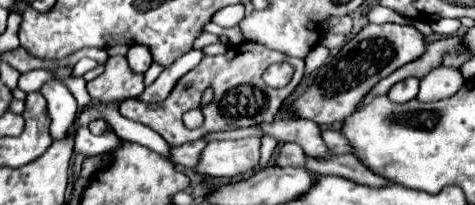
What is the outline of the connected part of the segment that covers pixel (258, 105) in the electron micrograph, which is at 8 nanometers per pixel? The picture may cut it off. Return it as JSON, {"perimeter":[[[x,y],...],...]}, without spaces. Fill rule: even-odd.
{"perimeter":[[[243,42],[239,46],[233,46],[223,56],[205,56],[195,70],[191,70],[189,74],[185,74],[181,78],[179,86],[173,88],[171,96],[165,102],[161,102],[161,104],[141,104],[137,100],[125,100],[119,110],[125,118],[139,122],[139,124],[145,124],[145,126],[153,128],[155,132],[159,132],[163,138],[167,138],[167,142],[171,142],[171,146],[181,146],[181,144],[205,138],[211,132],[225,132],[225,130],[235,130],[235,128],[271,122],[277,116],[283,100],[301,82],[303,68],[305,68],[303,60],[293,60],[289,56],[285,58],[279,52],[273,52],[273,50],[269,50],[261,44],[255,44],[255,42]],[[275,62],[289,62],[295,70],[291,82],[285,88],[269,88],[261,78],[263,72]],[[209,86],[213,88],[215,98],[213,98],[211,104],[201,104],[203,92]],[[191,108],[199,108],[205,116],[203,126],[199,126],[195,130],[187,130],[185,124],[183,124],[183,114]]]}

